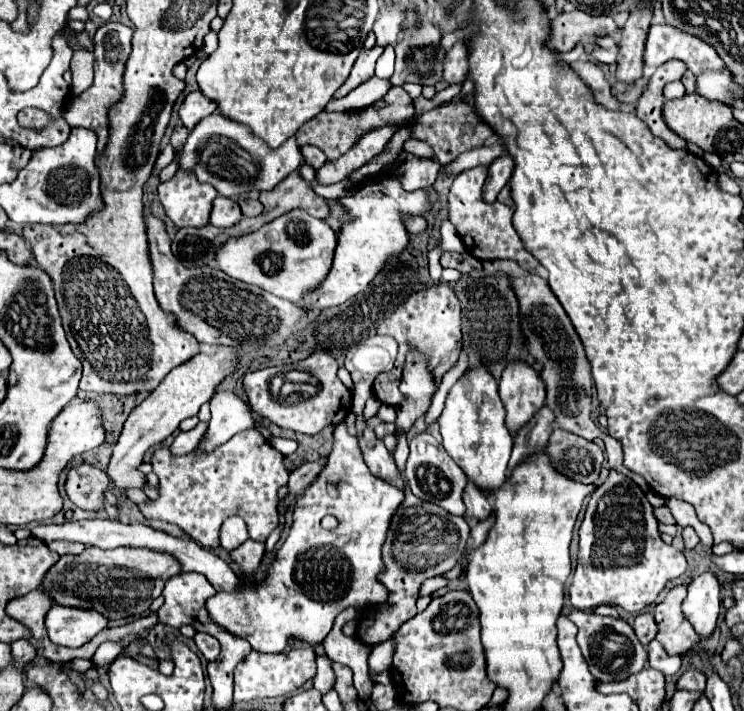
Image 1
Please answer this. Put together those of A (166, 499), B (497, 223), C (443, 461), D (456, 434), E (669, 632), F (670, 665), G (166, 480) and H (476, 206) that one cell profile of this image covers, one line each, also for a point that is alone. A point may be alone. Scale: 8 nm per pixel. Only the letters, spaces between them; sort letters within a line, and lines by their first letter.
A G
B H
C
D
E
F

